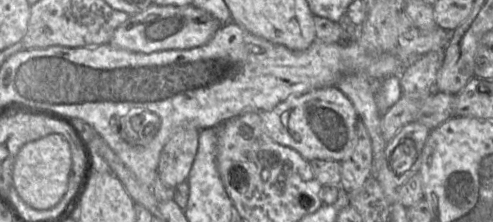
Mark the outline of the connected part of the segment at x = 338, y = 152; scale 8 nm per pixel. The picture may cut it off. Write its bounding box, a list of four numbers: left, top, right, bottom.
[259,87,358,160]

